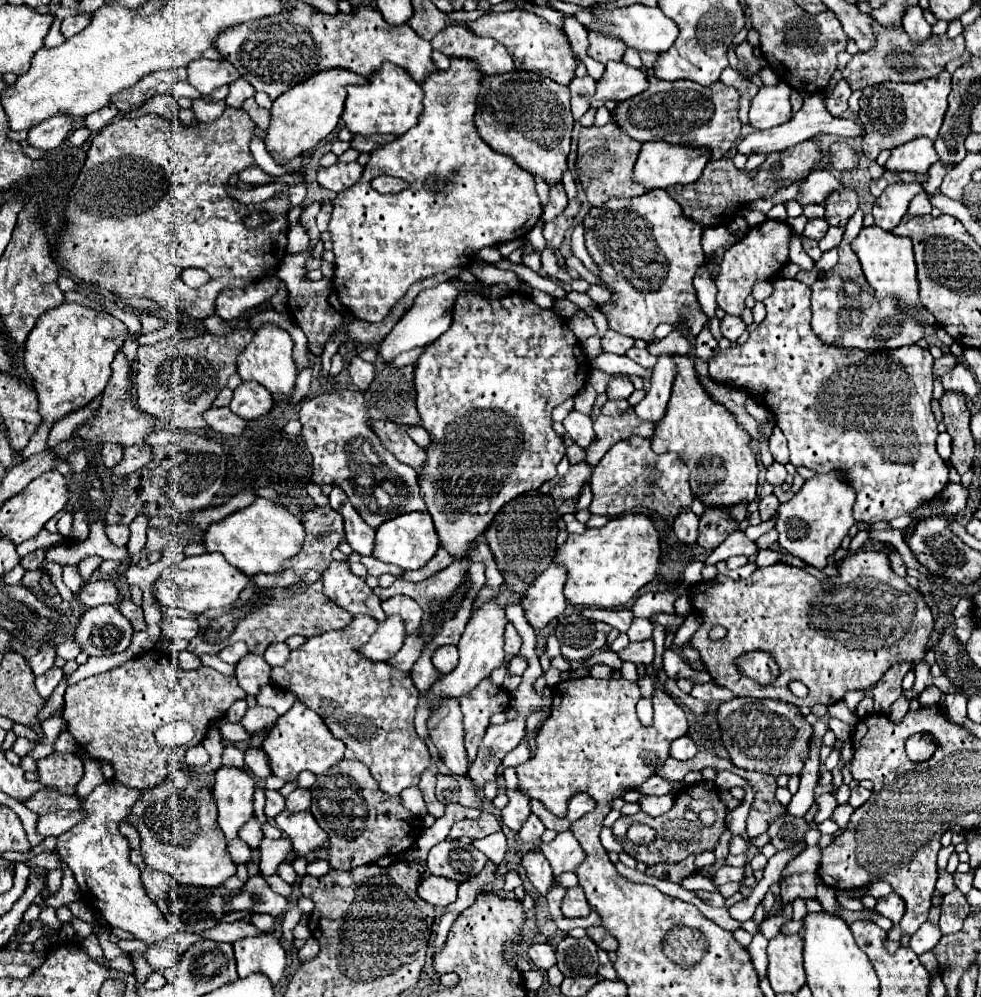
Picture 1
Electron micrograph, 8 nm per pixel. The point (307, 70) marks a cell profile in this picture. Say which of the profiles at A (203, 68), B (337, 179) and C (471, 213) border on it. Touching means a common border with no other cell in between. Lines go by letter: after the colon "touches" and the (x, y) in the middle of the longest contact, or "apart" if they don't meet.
A: touches (234, 66)
B: apart
C: touches (427, 76)

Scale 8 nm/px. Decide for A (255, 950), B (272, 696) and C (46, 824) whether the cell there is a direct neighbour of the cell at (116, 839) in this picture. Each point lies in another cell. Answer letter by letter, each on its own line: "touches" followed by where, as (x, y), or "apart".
A: apart
B: apart
C: touches (75, 824)

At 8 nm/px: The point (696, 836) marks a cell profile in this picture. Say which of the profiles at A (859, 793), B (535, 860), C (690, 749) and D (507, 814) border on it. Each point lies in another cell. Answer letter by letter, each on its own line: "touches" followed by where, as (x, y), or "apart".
A: apart
B: apart
C: apart
D: apart

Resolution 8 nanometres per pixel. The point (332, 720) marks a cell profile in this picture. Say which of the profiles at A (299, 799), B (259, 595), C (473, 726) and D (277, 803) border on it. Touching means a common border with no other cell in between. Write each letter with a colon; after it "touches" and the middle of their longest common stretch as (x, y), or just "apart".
A: apart
B: touches (332, 630)
C: apart
D: apart

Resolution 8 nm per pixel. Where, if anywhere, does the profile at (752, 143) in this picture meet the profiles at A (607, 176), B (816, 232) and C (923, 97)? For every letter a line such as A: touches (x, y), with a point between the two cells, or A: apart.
A: apart
B: apart
C: touches (862, 128)

